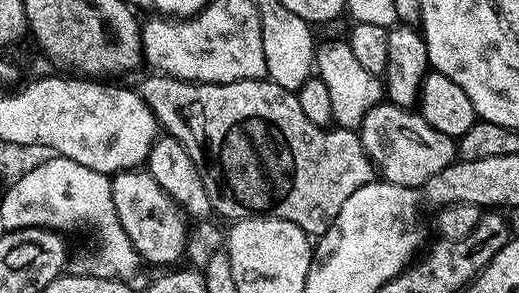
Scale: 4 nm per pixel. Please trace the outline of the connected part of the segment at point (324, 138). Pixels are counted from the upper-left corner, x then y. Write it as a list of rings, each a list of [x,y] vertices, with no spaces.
[[[152,75],[156,77],[148,77],[141,85],[138,85],[138,92],[143,97],[146,104],[152,108],[156,114],[156,120],[161,126],[164,125],[169,134],[177,137],[182,143],[182,147],[191,150],[194,143],[192,142],[192,121],[201,121],[204,124],[204,153],[197,152],[195,154],[196,164],[200,166],[200,174],[204,180],[204,186],[208,192],[208,198],[212,204],[213,210],[227,219],[239,219],[249,215],[267,215],[269,217],[281,217],[302,227],[302,231],[309,235],[319,235],[328,230],[328,226],[332,224],[332,220],[338,215],[338,211],[342,211],[342,203],[346,203],[346,199],[350,199],[350,195],[354,191],[358,191],[358,187],[368,184],[374,177],[374,166],[370,158],[366,155],[366,151],[360,142],[360,134],[356,129],[345,129],[343,127],[325,127],[310,123],[310,119],[306,119],[306,114],[302,112],[302,106],[298,104],[295,92],[291,89],[283,89],[278,87],[278,83],[261,79],[259,81],[231,81],[230,83],[210,83],[209,81],[183,81],[177,77],[169,77],[167,75]]]

